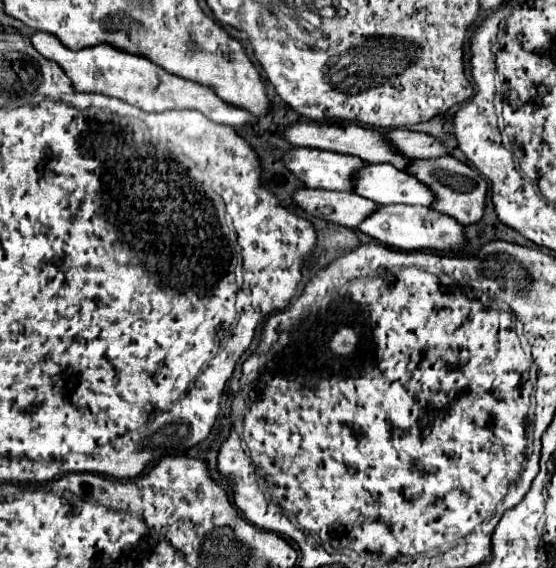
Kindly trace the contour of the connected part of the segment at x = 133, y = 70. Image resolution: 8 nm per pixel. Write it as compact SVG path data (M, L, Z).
M34 33L32 45L40 55L56 61L64 69L64 73L70 77L76 91L102 93L108 97L116 97L116 99L130 103L148 113L152 113L152 111L162 113L162 111L170 111L170 109L196 109L196 111L204 113L210 121L220 123L220 125L230 125L234 129L246 127L256 121L256 117L252 113L222 101L214 93L212 87L172 75L166 69L162 69L160 65L152 63L150 59L140 57L136 53L116 49L110 43L100 43L100 45L94 45L92 49L80 49L80 53L72 53L64 43L58 41L58 37L52 37L52 33Z

